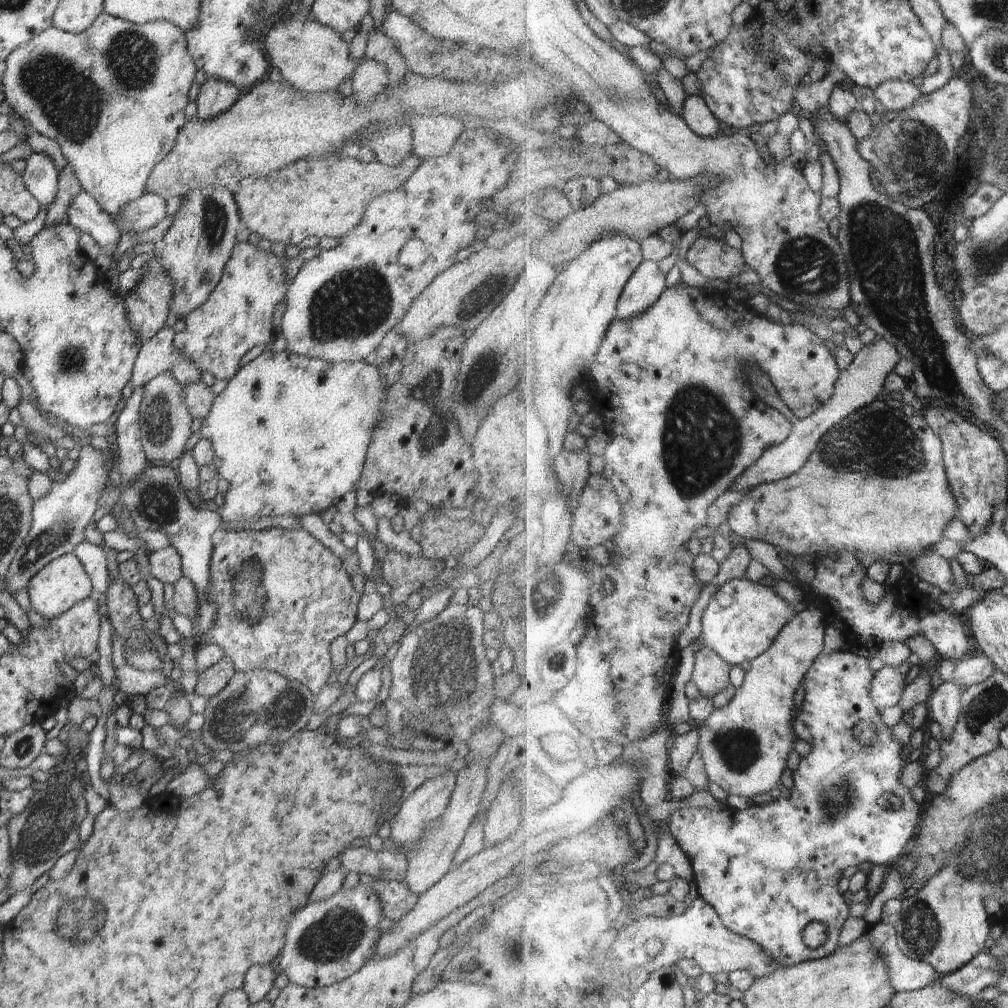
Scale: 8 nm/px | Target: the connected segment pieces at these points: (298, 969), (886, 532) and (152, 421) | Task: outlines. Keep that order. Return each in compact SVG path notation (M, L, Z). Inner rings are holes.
M371 885L340 888L334 896L308 902L292 912L278 964L290 983L307 988L332 986L359 972L373 958L382 920L382 904Z
M879 399L870 406L858 410L855 414L848 416L839 424L836 424L825 436L820 440L816 452L811 455L810 462L792 478L788 480L780 480L780 482L772 482L772 484L762 484L751 489L746 494L746 498L732 510L729 523L731 529L738 536L749 540L762 540L770 544L774 544L781 552L792 554L794 556L802 556L807 554L815 554L816 556L826 557L836 550L854 550L866 554L910 554L910 552L926 552L930 546L940 544L945 540L946 530L948 526L960 517L960 502L952 492L951 478L948 476L948 470L945 458L945 450L942 438L928 424L924 412L911 412L907 407L894 409L886 401Z
M162 372L144 386L140 404L140 440L148 461L154 464L174 465L181 458L192 434L193 417L188 413L182 384L174 373Z

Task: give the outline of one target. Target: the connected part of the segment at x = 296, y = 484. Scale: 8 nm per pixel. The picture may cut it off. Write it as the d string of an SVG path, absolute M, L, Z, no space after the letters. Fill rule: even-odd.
M288 349L282 353L264 352L246 366L239 368L236 376L230 380L222 394L215 396L215 400L209 415L204 418L202 428L199 432L202 439L206 439L212 444L214 450L213 466L217 469L221 479L228 480L230 488L224 496L224 505L215 512L220 514L222 523L236 525L240 521L254 521L254 518L266 518L267 516L286 516L291 515L300 517L307 514L320 514L330 506L335 505L348 492L357 491L357 485L362 476L364 462L370 446L370 436L372 430L378 424L382 416L382 404L386 400L386 386L384 380L380 378L377 364L370 365L365 361L354 363L342 362L334 365L324 365L322 361L314 358L306 358L292 354Z

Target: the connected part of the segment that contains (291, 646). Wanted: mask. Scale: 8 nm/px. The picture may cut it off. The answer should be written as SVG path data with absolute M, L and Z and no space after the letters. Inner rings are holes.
M250 528L245 530L228 530L227 535L220 544L212 548L212 558L210 558L210 584L206 590L206 600L216 604L216 620L208 632L204 632L201 637L204 645L218 644L224 650L224 656L228 656L234 664L235 672L250 672L250 670L268 670L284 676L287 680L292 680L302 684L312 695L318 694L320 688L327 684L330 673L333 672L331 655L329 652L332 640L346 635L346 633L357 622L357 607L359 606L360 594L356 592L349 574L343 568L342 560L336 556L332 550L328 550L324 544L305 531L286 530L284 528L264 528L261 531L254 531Z

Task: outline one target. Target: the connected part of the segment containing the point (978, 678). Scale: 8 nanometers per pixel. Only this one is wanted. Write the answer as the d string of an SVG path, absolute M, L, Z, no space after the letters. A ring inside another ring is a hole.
M974 653L965 660L958 660L954 672L954 681L968 687L981 684L996 674L997 666L983 653Z

